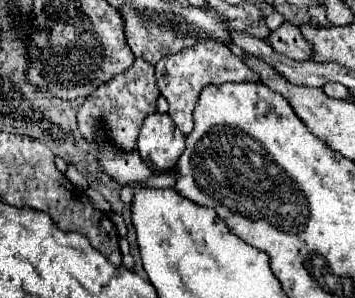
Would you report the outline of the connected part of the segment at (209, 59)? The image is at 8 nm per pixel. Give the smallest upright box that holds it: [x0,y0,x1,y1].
[155,38,261,136]

